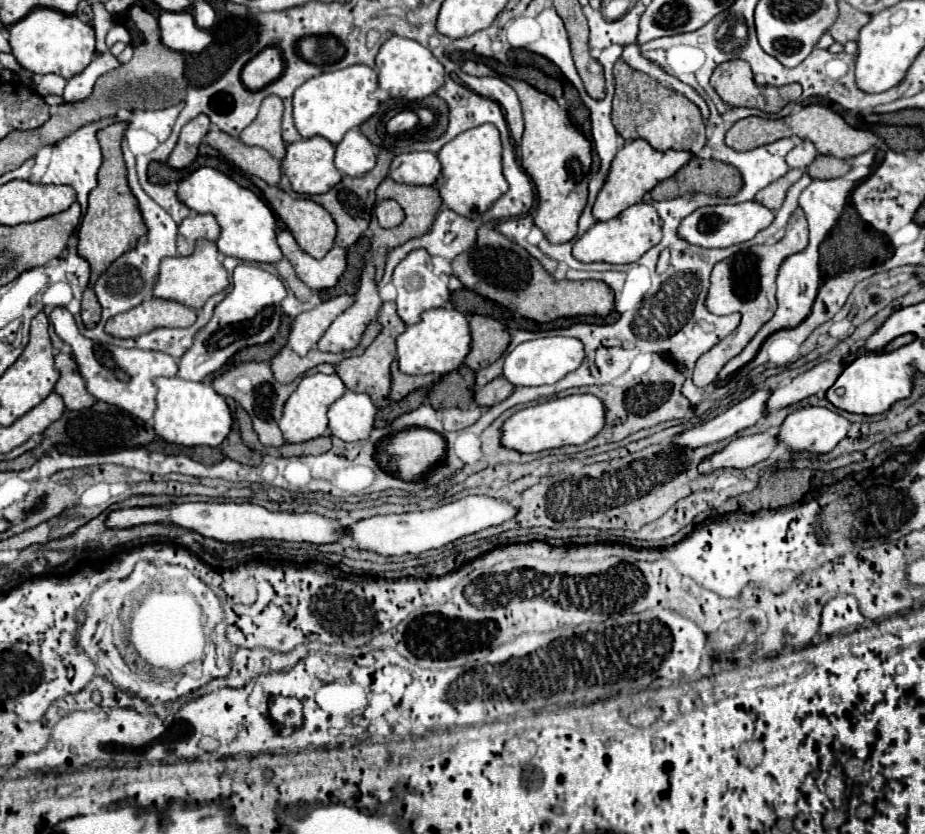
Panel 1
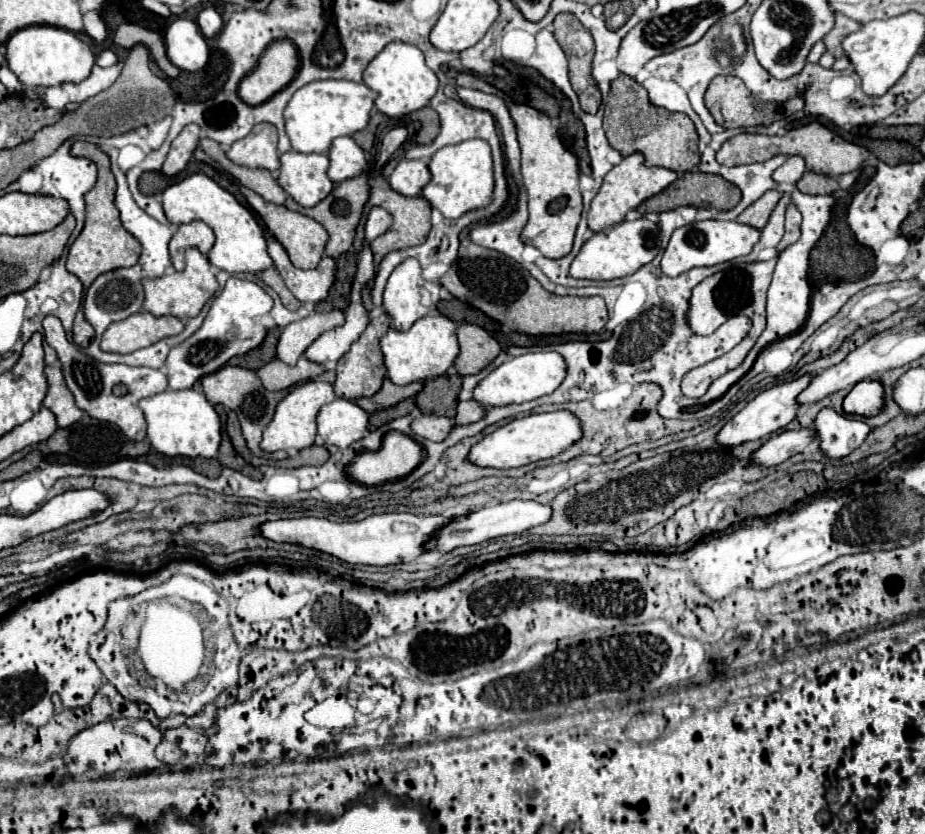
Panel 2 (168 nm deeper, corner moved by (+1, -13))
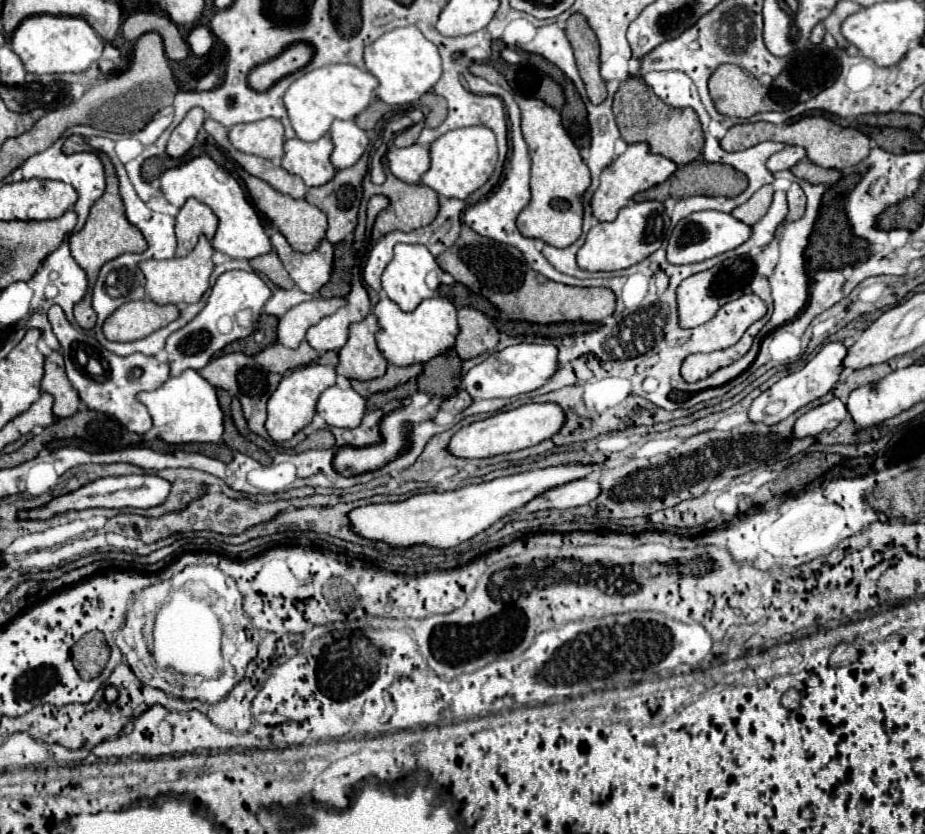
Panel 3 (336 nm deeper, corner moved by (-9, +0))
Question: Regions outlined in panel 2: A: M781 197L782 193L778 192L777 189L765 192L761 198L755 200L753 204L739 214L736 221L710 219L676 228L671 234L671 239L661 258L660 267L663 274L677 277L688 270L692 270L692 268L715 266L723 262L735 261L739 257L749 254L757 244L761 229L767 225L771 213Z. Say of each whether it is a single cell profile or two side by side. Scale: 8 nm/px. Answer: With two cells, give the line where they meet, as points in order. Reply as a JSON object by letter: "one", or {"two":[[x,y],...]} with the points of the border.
{"A":{"two":[[736,221],[746,223],[760,230]]}}

